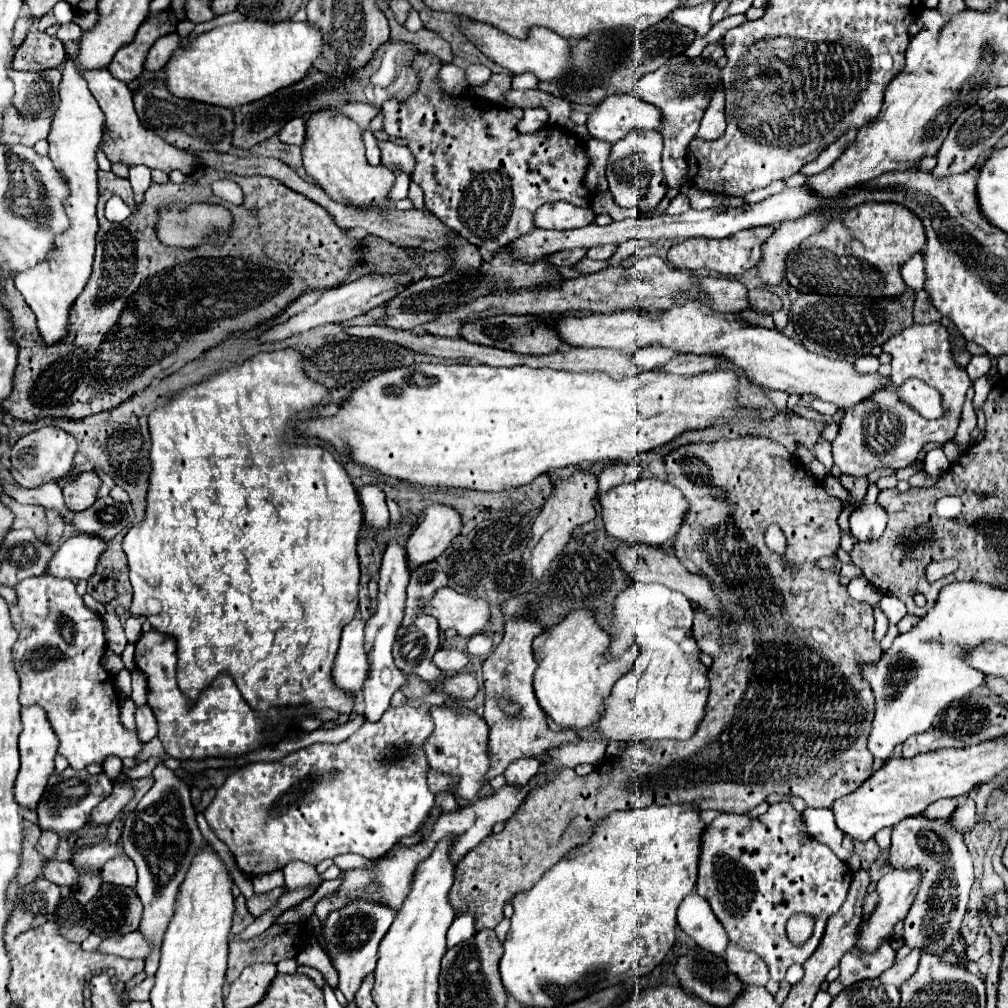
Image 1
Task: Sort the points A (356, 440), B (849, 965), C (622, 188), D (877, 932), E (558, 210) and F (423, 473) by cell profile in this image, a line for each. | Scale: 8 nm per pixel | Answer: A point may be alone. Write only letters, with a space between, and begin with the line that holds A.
A F
B
C
D
E

